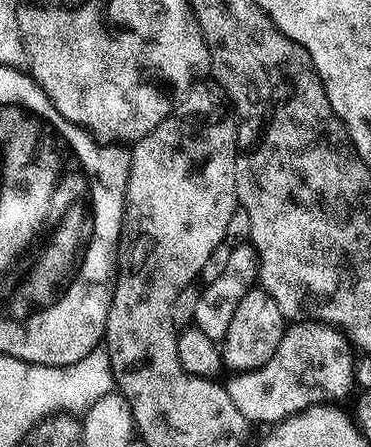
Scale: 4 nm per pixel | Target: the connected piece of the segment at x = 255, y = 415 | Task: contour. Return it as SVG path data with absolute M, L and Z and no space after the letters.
M321 321L290 324L283 339L279 339L279 347L275 347L275 355L263 367L230 376L227 388L231 403L239 407L246 421L262 421L265 427L272 427L312 405L336 402L336 397L345 397L355 389L353 353L355 349L349 338L332 325Z

